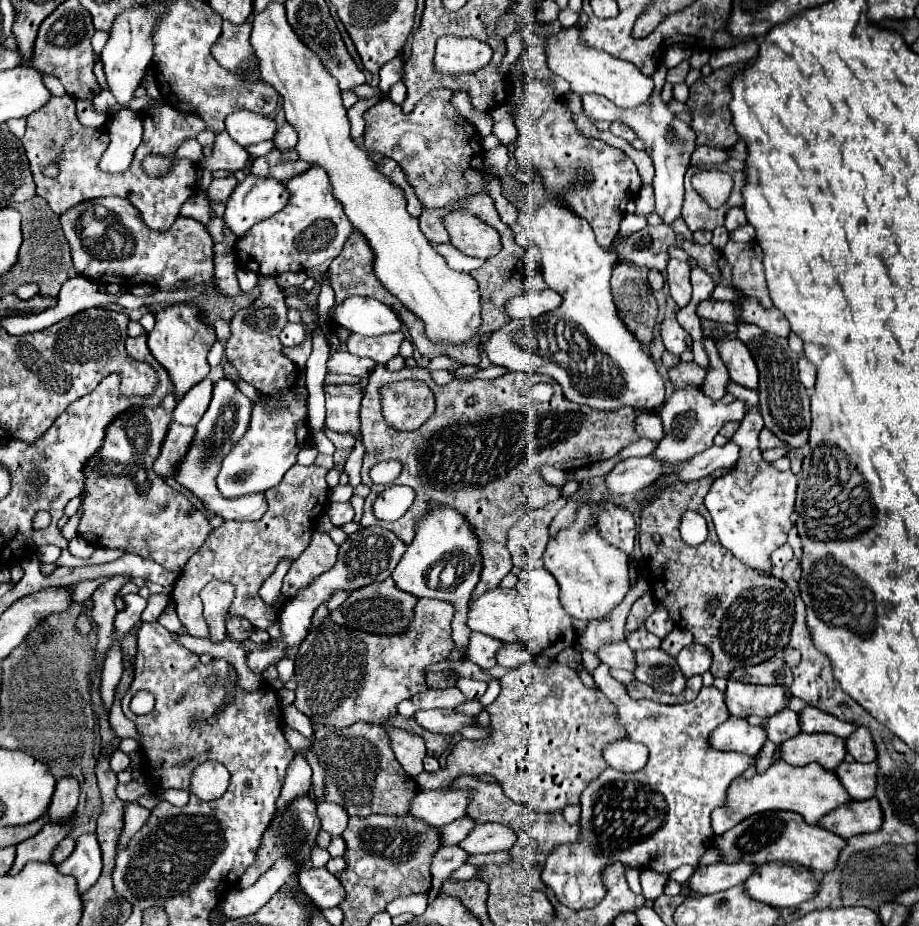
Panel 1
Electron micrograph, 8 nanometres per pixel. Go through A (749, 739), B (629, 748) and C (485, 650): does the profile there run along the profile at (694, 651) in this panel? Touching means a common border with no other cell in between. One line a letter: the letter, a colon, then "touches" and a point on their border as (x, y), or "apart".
A: apart
B: apart
C: apart

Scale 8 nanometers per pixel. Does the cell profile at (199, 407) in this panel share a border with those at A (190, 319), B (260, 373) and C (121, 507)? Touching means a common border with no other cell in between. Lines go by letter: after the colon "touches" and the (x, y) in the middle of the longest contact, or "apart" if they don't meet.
A: touches (192, 386)
B: apart
C: touches (173, 410)

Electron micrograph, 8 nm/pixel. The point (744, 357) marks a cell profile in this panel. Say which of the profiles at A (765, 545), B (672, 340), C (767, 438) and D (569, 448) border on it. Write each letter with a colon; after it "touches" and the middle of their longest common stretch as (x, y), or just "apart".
A: touches (743, 386)
B: apart
C: apart
D: apart

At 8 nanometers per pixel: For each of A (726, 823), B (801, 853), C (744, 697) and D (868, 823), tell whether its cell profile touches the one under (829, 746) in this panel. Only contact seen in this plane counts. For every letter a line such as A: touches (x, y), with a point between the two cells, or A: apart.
A: touches (807, 764)
B: apart
C: apart
D: apart

